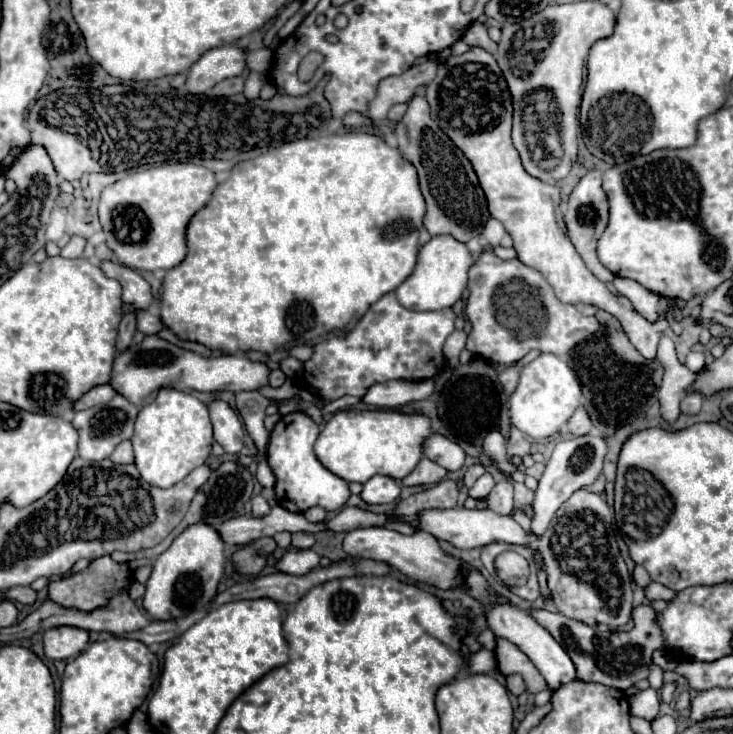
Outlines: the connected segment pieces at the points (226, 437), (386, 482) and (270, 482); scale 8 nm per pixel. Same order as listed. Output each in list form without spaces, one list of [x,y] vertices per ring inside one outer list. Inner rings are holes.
[[[215,400],[209,404],[209,414],[213,422],[215,440],[223,446],[227,454],[239,454],[243,450],[243,426],[239,416],[229,408],[229,404]]]
[[[373,476],[363,484],[361,498],[367,504],[385,504],[385,502],[395,502],[401,494],[401,486],[397,480],[389,476]]]
[[[267,458],[259,460],[259,466],[257,466],[257,474],[255,476],[257,476],[257,480],[259,480],[261,486],[265,486],[265,488],[273,488],[275,486],[275,474],[273,474]]]

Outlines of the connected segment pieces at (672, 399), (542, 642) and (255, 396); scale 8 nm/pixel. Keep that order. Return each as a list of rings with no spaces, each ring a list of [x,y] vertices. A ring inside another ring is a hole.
[[[661,334],[661,340],[659,340],[657,360],[663,366],[663,384],[659,388],[659,412],[667,422],[675,422],[681,414],[679,402],[685,396],[683,390],[695,380],[695,374],[679,362],[675,344],[665,334]]]
[[[497,604],[493,608],[489,608],[487,612],[487,620],[489,620],[489,626],[491,630],[499,636],[499,638],[507,638],[509,642],[517,644],[529,658],[531,662],[537,666],[537,670],[543,674],[543,678],[547,680],[549,688],[555,692],[559,686],[567,684],[567,682],[573,682],[577,680],[577,670],[575,670],[575,664],[571,662],[569,654],[559,646],[559,642],[543,628],[539,626],[525,610],[517,608],[517,606],[511,606],[511,604]]]
[[[245,390],[235,394],[235,408],[241,414],[245,428],[249,436],[255,442],[255,448],[259,452],[265,452],[269,446],[269,436],[271,432],[263,426],[265,420],[265,408],[269,406],[269,400],[261,396],[257,390]]]

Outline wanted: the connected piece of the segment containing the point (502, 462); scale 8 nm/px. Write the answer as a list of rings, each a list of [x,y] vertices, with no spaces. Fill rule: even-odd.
[[[491,430],[491,434],[487,434],[487,438],[485,438],[485,442],[483,442],[483,450],[485,450],[485,454],[487,454],[499,468],[505,470],[505,474],[507,474],[507,470],[509,470],[509,472],[515,470],[515,466],[507,460],[507,454],[505,454],[505,438],[503,438],[503,434],[501,434],[499,430]]]

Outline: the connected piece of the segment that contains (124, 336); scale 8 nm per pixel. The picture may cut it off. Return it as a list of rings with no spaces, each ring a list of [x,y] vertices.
[[[125,310],[123,320],[121,320],[121,324],[119,324],[119,336],[117,336],[117,350],[119,350],[119,352],[123,352],[125,348],[129,348],[135,330],[137,330],[135,314],[133,314],[131,310]]]

